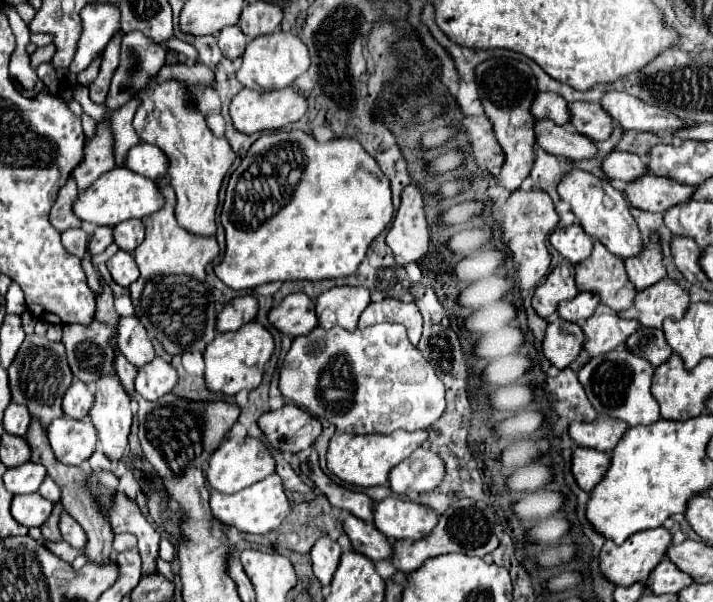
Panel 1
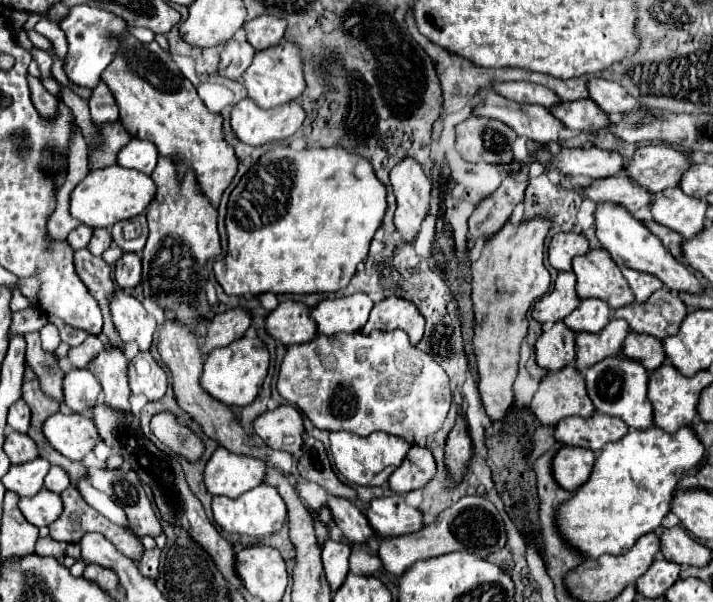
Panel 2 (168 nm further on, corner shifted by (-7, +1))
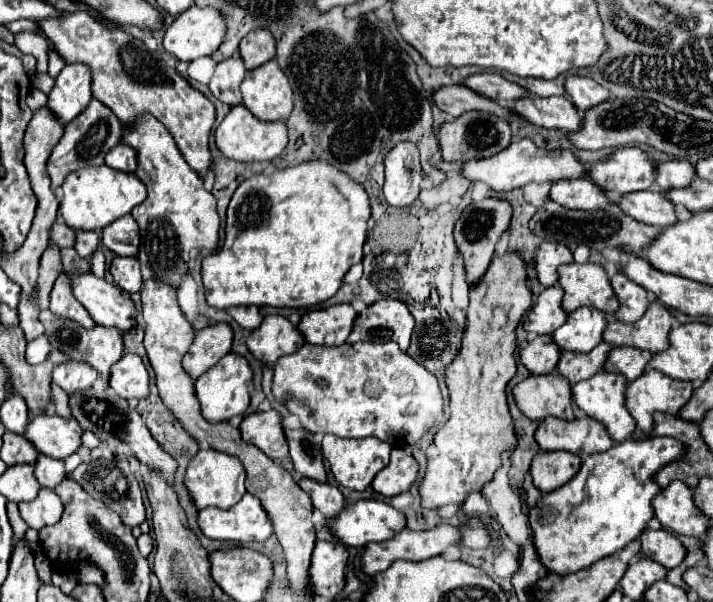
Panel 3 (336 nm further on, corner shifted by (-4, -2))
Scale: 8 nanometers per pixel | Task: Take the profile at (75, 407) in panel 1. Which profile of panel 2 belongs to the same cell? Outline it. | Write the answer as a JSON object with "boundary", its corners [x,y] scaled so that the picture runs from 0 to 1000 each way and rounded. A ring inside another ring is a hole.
{"boundary":[[[101,611],[93,618],[90,631],[90,671],[101,684],[121,684],[126,681],[140,661],[140,638],[137,628],[121,611]]]}

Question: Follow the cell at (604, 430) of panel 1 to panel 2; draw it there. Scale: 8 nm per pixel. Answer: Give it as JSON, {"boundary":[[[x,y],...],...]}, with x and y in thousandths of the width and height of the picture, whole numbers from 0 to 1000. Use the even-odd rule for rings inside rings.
{"boundary":[[[833,684],[827,694],[791,694],[777,708],[777,728],[785,738],[797,741],[816,741],[825,748],[844,748],[853,734],[870,731],[878,724],[881,708],[861,694],[842,684]]]}

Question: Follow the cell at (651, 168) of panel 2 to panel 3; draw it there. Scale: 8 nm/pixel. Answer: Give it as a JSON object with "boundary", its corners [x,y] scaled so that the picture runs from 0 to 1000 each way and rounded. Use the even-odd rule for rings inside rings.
{"boundary":[[[874,244],[851,264],[829,274],[823,287],[851,321],[874,327],[891,317],[913,314],[919,307],[921,271],[896,244]]]}

